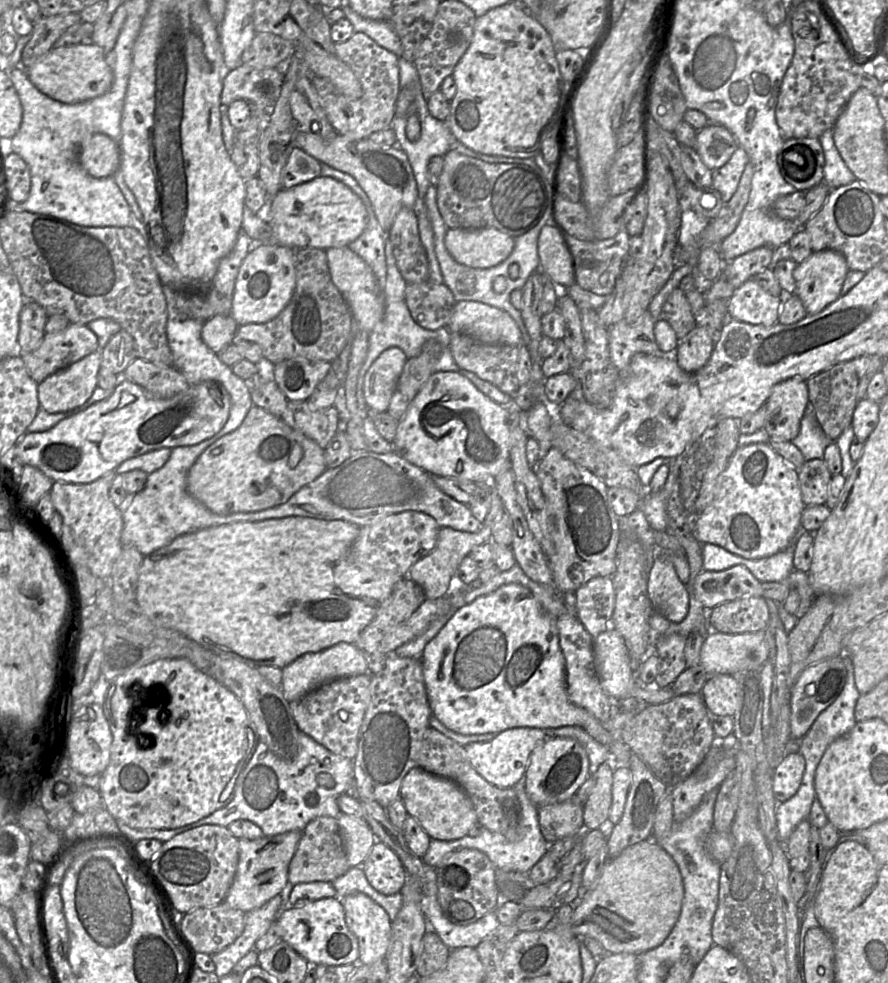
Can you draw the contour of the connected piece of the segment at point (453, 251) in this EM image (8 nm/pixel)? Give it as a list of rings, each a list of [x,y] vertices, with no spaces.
[[[494,227],[449,228],[444,243],[455,261],[474,269],[491,268],[502,263],[515,246],[512,236]]]

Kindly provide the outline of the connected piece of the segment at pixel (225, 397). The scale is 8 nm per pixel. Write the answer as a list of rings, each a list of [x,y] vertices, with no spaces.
[[[122,377],[112,394],[44,432],[26,433],[16,444],[24,465],[40,469],[53,481],[90,483],[127,459],[161,448],[198,444],[217,434],[227,422],[231,398],[225,387],[204,381],[170,399],[148,395]]]

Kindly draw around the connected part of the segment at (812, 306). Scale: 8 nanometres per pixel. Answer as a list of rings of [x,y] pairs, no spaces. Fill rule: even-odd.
[[[835,250],[813,251],[793,272],[795,291],[808,315],[821,312],[841,296],[849,272],[843,254]]]

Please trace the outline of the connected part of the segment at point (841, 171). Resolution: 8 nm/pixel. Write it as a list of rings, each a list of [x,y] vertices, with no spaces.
[[[832,130],[824,131],[818,139],[825,156],[823,182],[828,188],[830,190],[836,189],[855,181],[855,176],[847,167],[835,146]]]

